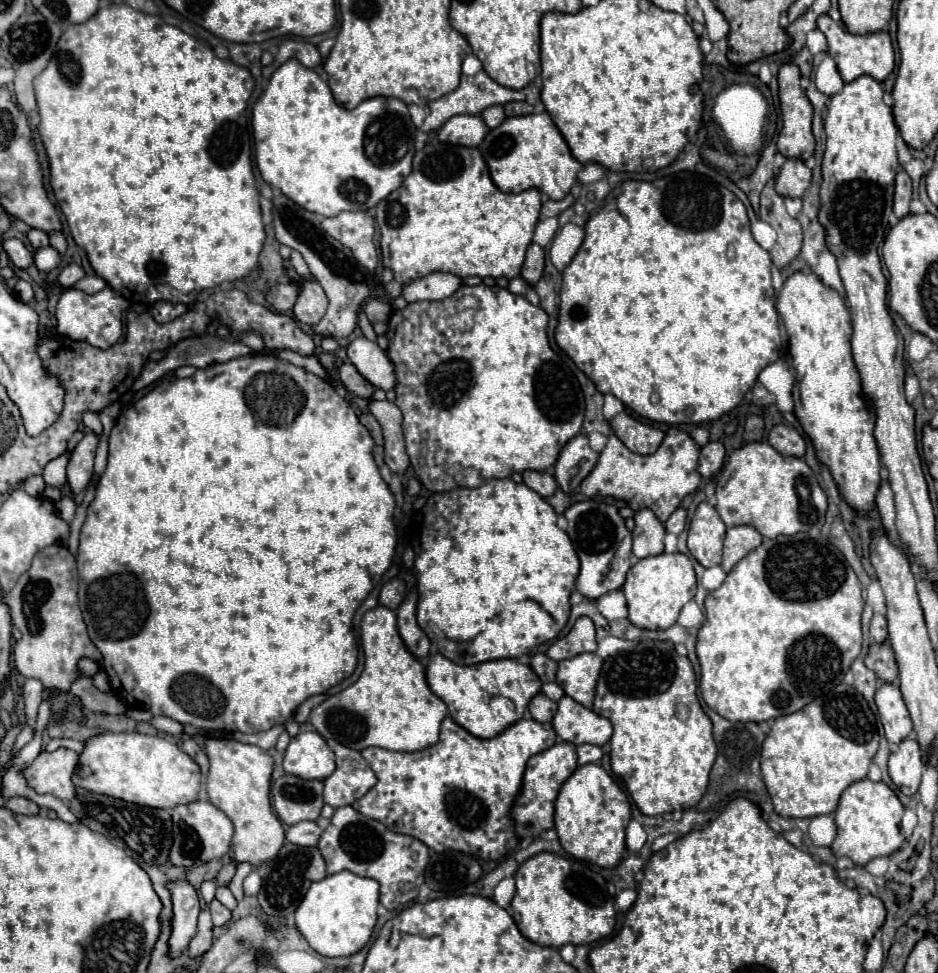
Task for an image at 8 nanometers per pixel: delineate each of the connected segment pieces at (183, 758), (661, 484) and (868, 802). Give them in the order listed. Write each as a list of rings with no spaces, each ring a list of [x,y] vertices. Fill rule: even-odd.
[[[101,733],[93,735],[85,741],[85,749],[79,755],[77,775],[73,775],[73,785],[101,793],[107,797],[123,799],[129,803],[139,803],[145,807],[159,807],[159,809],[171,809],[189,801],[197,799],[197,791],[201,785],[201,773],[197,763],[181,751],[173,741],[167,741],[159,735],[145,735],[145,733]]]
[[[669,429],[659,449],[651,455],[631,453],[615,435],[609,435],[609,443],[599,455],[595,469],[581,483],[581,493],[587,497],[601,495],[621,499],[633,511],[651,509],[657,515],[657,519],[665,523],[667,517],[681,505],[683,497],[699,487],[701,475],[695,471],[697,459],[699,445],[691,439],[689,433],[679,429]]]
[[[869,779],[855,781],[849,785],[839,799],[837,811],[835,811],[835,825],[837,825],[837,837],[831,845],[831,851],[835,857],[849,857],[857,865],[865,865],[867,861],[875,857],[887,857],[895,853],[903,841],[905,835],[899,829],[901,817],[903,817],[903,805],[897,799],[897,795],[883,783],[873,783]]]

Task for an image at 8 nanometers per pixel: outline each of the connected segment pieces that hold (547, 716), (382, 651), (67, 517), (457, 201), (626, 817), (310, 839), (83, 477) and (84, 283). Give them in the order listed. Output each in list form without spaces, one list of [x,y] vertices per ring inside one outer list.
[[[537,693],[537,695],[529,701],[529,713],[531,713],[531,717],[533,717],[535,721],[539,721],[539,723],[549,723],[549,721],[553,719],[555,711],[557,711],[557,703],[551,701],[551,699],[547,699],[543,693]]]
[[[377,605],[363,615],[361,645],[365,651],[361,677],[351,687],[317,705],[309,721],[325,739],[333,737],[341,745],[357,751],[373,745],[389,751],[421,751],[435,745],[447,707],[429,689],[425,667],[403,645],[391,609]]]
[[[63,497],[55,507],[57,507],[57,511],[59,511],[59,517],[61,517],[65,523],[71,523],[71,521],[73,521],[75,503],[73,503],[71,497]]]
[[[429,143],[415,153],[413,171],[387,199],[375,207],[375,221],[381,237],[381,261],[395,275],[395,281],[405,285],[417,277],[425,277],[435,271],[447,271],[457,277],[507,277],[519,275],[525,249],[531,243],[533,229],[539,221],[541,193],[527,189],[523,193],[503,193],[489,177],[487,165],[475,147],[457,147],[443,143]]]
[[[595,763],[581,765],[563,783],[555,801],[555,831],[561,847],[575,859],[599,867],[615,867],[625,851],[625,827],[631,821],[631,805],[626,792],[611,775]]]
[[[299,821],[295,825],[291,825],[285,833],[287,841],[299,847],[313,847],[317,845],[319,837],[321,837],[321,827],[315,821]]]
[[[87,429],[85,437],[73,449],[69,465],[67,465],[67,483],[69,483],[73,495],[85,491],[85,487],[89,485],[89,481],[93,477],[95,449],[97,449],[97,435]]]
[[[87,275],[81,281],[77,281],[73,287],[79,289],[79,291],[85,291],[85,293],[97,293],[97,291],[105,289],[107,283],[103,279],[99,279],[97,275]]]

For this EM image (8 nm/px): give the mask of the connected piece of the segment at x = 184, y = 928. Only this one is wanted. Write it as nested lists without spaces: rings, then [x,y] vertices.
[[[177,879],[167,881],[167,889],[173,901],[173,919],[171,919],[171,935],[169,935],[169,957],[179,957],[187,951],[191,939],[197,933],[197,917],[199,917],[199,897],[195,887],[189,881]]]

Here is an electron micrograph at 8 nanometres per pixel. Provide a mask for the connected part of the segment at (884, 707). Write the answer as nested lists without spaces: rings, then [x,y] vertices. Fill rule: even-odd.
[[[883,683],[875,693],[875,703],[881,715],[881,723],[885,729],[885,737],[891,745],[899,745],[903,739],[907,739],[913,731],[909,711],[903,703],[901,691],[897,683]]]

